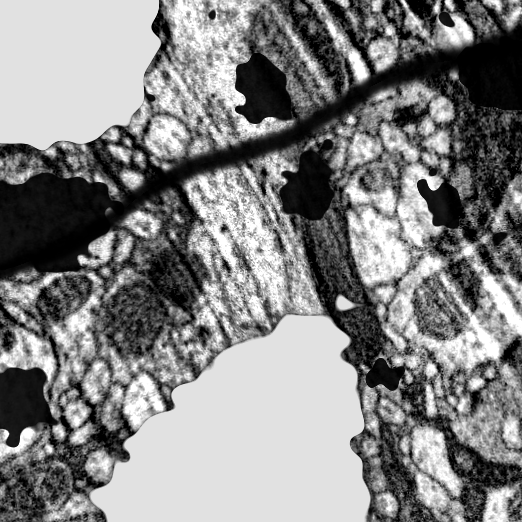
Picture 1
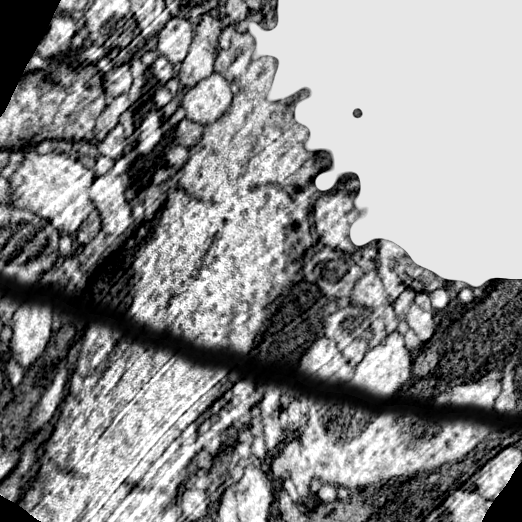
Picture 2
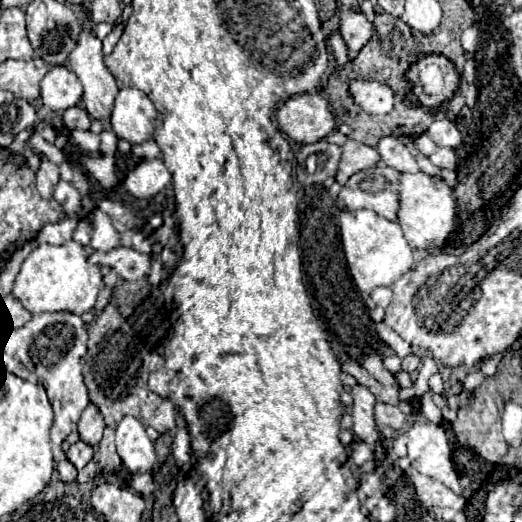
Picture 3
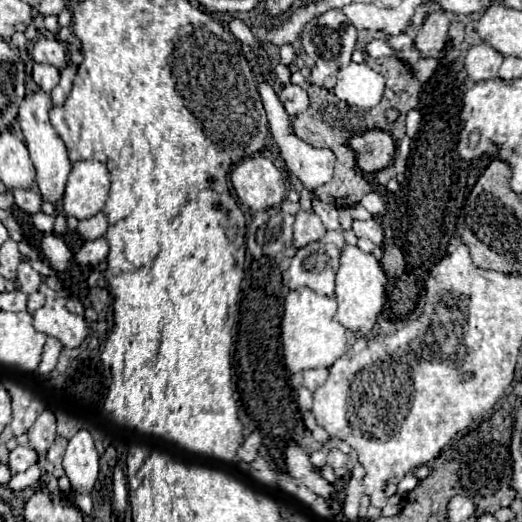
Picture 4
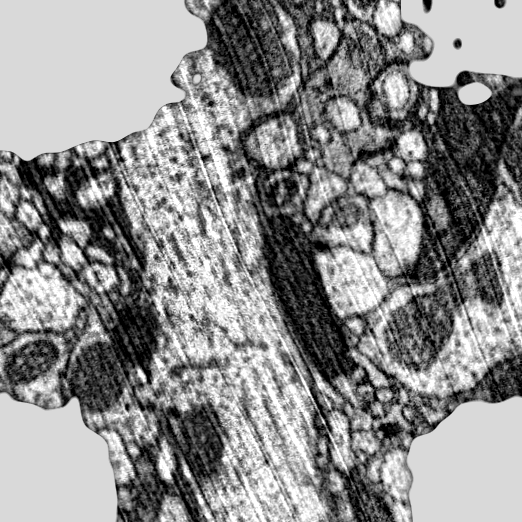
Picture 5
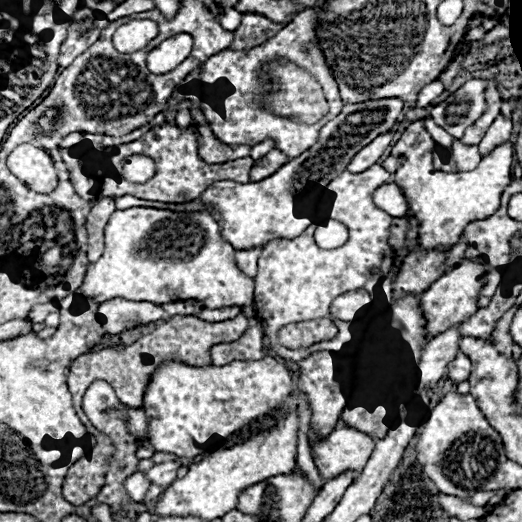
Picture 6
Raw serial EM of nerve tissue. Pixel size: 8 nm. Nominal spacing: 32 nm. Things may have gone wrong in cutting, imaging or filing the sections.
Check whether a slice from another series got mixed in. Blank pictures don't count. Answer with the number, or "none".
6

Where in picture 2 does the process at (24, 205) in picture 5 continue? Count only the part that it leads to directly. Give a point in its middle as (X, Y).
(112, 145)

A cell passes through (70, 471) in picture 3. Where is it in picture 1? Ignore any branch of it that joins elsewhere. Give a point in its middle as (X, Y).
(61, 431)

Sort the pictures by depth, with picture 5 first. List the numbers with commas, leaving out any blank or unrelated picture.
5, 3, 1, 4, 2

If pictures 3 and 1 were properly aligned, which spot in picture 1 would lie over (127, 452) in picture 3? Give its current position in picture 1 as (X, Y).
(135, 413)

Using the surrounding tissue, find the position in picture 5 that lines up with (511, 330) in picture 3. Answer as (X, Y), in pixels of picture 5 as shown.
(481, 365)

